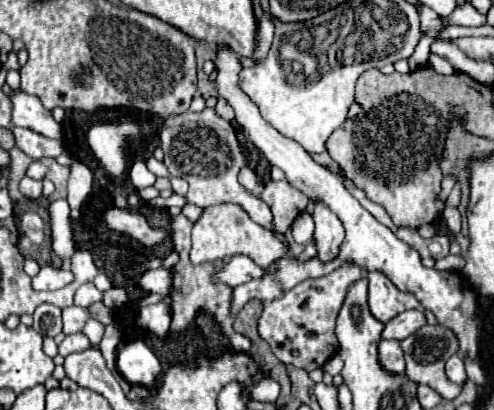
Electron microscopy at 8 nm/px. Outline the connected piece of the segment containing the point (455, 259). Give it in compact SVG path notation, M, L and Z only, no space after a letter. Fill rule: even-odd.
M447 254L445 258L435 262L437 270L451 270L451 272L461 272L465 266L465 260L461 254Z

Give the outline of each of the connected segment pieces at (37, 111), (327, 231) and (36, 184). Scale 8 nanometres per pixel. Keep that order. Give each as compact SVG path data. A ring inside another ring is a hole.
M4 84L2 91L5 96L11 100L11 124L13 126L21 126L21 128L29 128L33 132L39 132L47 138L55 138L61 140L63 138L63 128L61 124L57 124L51 116L49 110L43 108L43 104L39 102L39 98L25 94L23 90L13 90L8 84Z
M315 204L315 234L313 234L313 242L317 246L317 258L327 264L331 260L337 258L339 254L339 246L343 242L343 224L339 222L339 218L335 218L335 214L331 214L331 210L327 210L327 206L323 204Z
M23 176L21 182L19 182L19 192L27 198L39 198L41 196L41 188L43 188L43 182L41 180L33 180L29 176Z

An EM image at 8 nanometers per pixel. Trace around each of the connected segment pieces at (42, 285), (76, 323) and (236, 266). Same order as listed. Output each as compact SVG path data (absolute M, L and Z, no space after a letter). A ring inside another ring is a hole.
M45 264L45 266L41 266L39 274L33 276L31 286L33 286L33 290L57 290L73 280L74 276L71 271L53 268L51 264Z
M69 306L63 310L63 332L65 334L75 334L81 332L85 322L89 320L89 310L87 308L79 308L79 306Z
M239 254L239 256L233 256L225 264L225 268L215 276L215 280L235 288L235 286L241 286L253 278L261 278L263 274L265 274L265 270L261 266L257 266L251 258Z

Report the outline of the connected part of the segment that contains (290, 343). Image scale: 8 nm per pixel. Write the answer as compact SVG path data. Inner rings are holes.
M345 262L331 274L301 282L299 286L287 290L281 298L265 304L259 318L259 334L285 366L293 364L311 372L321 368L337 352L339 344L335 338L335 320L349 286L359 278L363 278L363 270L353 262Z

